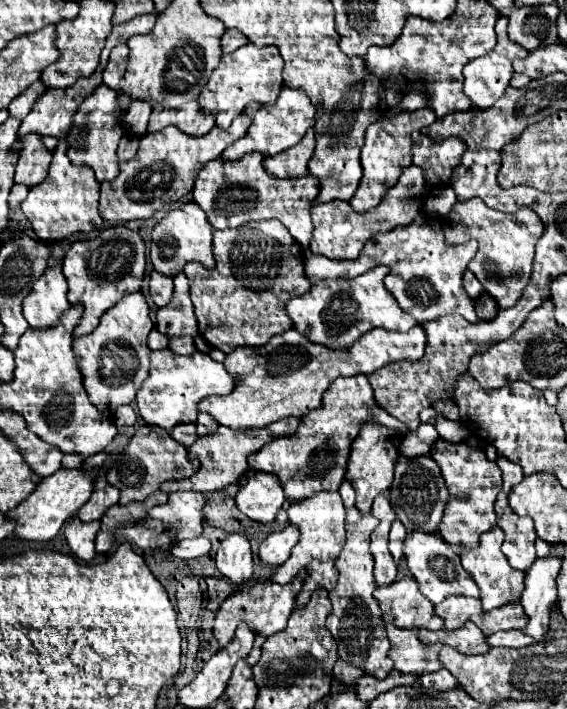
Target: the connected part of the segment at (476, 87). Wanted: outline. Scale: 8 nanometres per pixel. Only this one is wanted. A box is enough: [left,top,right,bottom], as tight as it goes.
[463,15,527,109]

